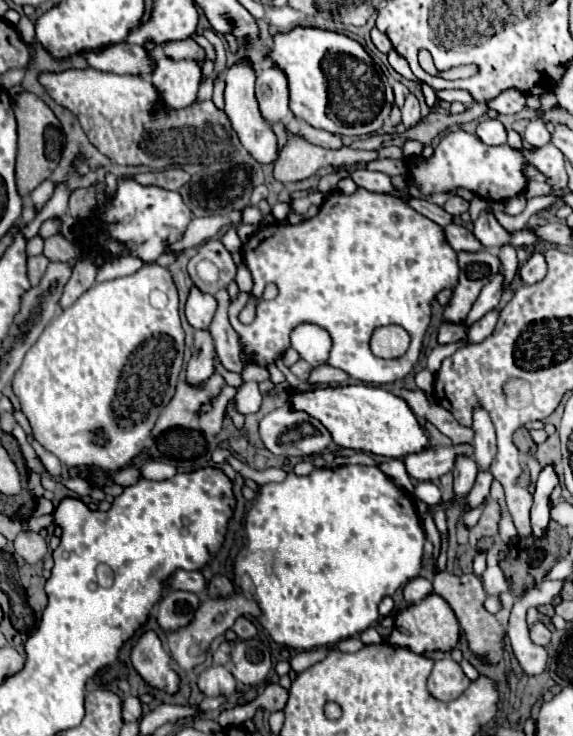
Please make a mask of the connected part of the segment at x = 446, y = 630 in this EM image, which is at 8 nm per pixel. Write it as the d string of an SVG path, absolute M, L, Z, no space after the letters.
M430 595L422 599L422 603L414 603L408 609L400 611L396 615L396 625L388 637L390 645L396 647L406 647L414 653L424 653L424 651L442 651L450 653L460 641L460 625L450 609L450 605L440 597L440 595Z

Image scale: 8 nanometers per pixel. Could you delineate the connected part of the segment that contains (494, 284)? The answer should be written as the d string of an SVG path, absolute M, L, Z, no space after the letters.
M504 271L496 273L494 279L480 291L480 295L478 295L476 303L472 305L472 311L470 311L468 319L466 319L466 325L472 325L472 323L478 321L484 313L496 309L498 303L500 303L502 293L504 293Z

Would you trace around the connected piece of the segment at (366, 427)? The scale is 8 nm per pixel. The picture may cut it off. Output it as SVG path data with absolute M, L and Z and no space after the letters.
M346 385L336 389L316 389L292 395L290 403L294 409L306 411L314 419L318 419L330 431L334 443L346 449L402 459L410 453L420 453L430 447L428 435L424 433L408 403L382 387Z

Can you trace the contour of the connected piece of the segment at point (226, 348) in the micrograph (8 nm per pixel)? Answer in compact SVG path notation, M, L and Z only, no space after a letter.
M220 289L218 293L214 293L214 299L218 301L218 309L216 309L216 315L214 315L212 325L210 325L210 335L214 339L218 359L224 365L224 369L240 373L242 367L244 367L244 363L240 359L238 335L230 327L228 313L226 313L228 311L228 303L230 303L230 295L228 295L226 289Z

